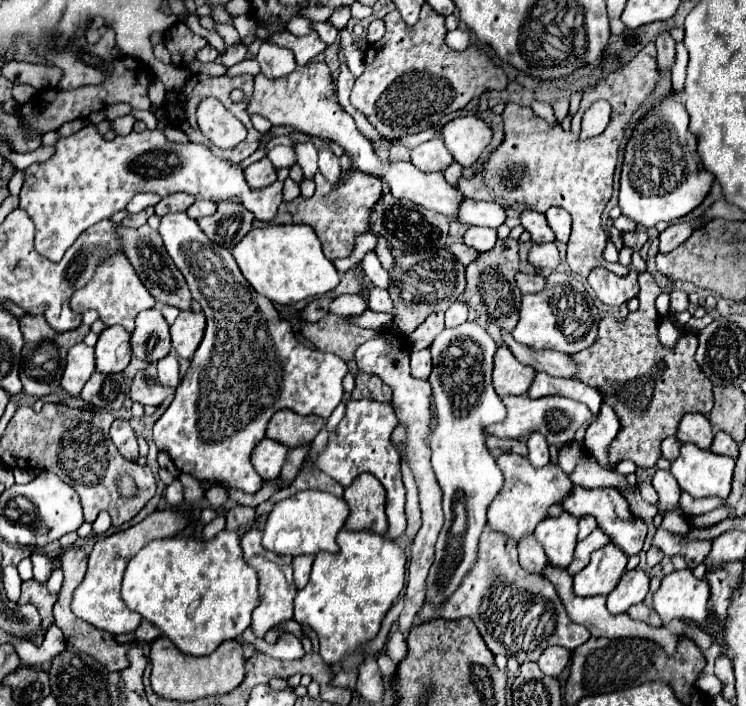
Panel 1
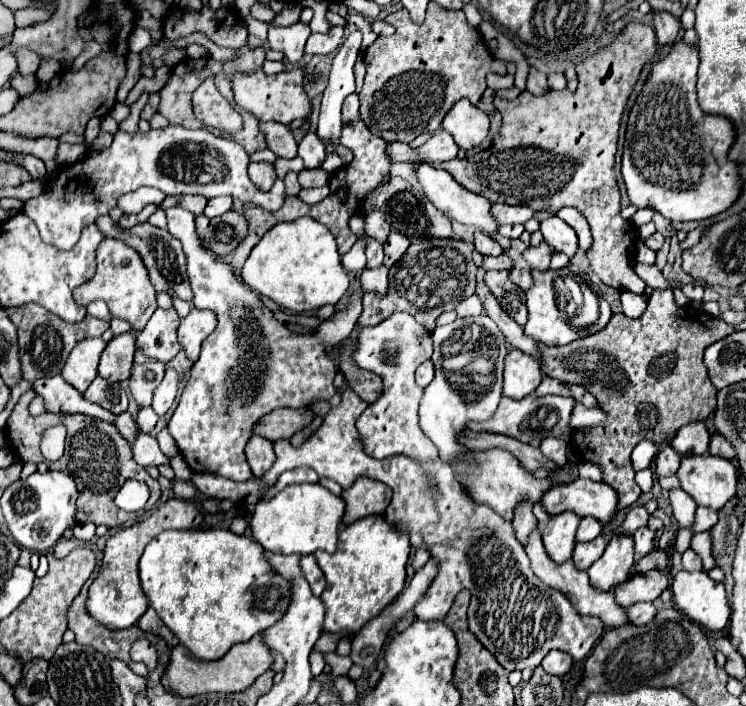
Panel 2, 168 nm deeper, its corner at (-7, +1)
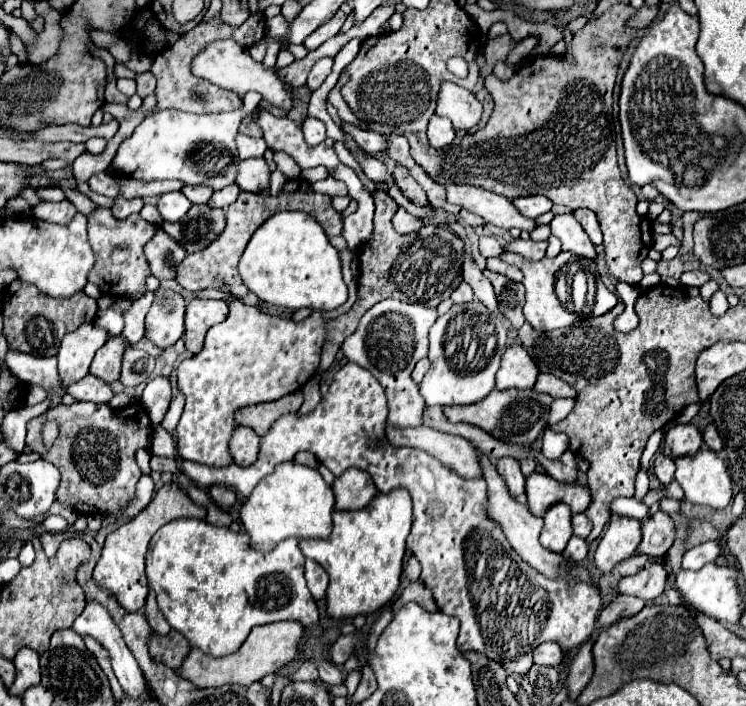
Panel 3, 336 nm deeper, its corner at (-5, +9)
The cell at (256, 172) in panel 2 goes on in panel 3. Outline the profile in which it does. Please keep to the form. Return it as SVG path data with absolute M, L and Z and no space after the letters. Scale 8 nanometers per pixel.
M245 159L239 163L235 183L249 193L261 193L269 187L269 167L265 159Z

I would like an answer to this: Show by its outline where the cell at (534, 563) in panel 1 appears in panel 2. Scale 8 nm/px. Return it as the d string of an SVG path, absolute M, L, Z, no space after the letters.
M523 503L523 507L519 507L519 511L515 511L513 529L515 529L515 535L517 535L519 543L527 545L529 535L537 529L537 517L531 511L531 503Z

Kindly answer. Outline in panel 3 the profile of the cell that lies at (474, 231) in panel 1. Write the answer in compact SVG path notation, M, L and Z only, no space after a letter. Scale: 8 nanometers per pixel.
M481 237L479 239L479 251L485 259L499 257L503 253L503 245L499 245L499 241L495 237Z

